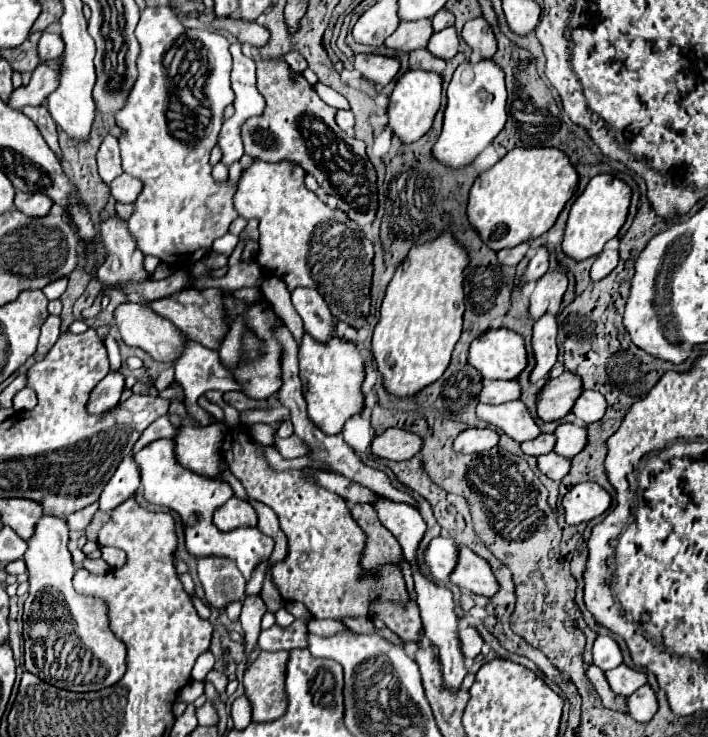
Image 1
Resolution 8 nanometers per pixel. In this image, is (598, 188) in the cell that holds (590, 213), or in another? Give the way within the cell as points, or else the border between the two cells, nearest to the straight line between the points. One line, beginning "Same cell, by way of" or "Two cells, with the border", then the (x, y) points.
Same cell, by way of (588, 200)

